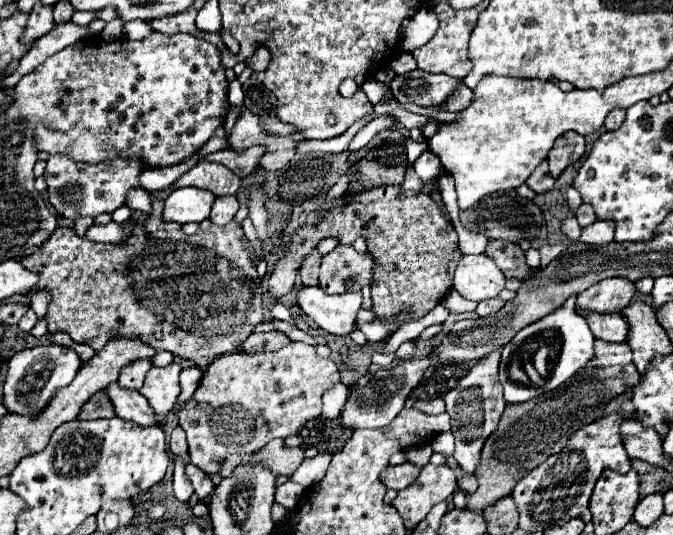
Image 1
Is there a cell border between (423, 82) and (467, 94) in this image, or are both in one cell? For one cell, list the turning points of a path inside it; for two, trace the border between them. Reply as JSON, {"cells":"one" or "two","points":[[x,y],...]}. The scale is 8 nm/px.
{"cells":"two","points":[[441,106],[442,104],[445,104],[445,101],[447,100],[448,96],[462,82]]}

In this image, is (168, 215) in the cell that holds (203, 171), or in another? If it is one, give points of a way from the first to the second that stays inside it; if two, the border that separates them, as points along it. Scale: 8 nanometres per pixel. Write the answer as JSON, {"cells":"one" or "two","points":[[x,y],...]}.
{"cells":"two","points":[[164,198],[171,195],[175,189],[185,187],[206,189],[213,193],[213,195],[216,195],[216,197]]}

